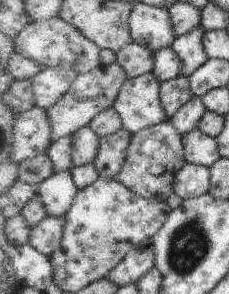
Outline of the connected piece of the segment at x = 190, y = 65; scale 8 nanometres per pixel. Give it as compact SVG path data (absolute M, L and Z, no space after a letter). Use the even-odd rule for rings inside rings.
M201 25L195 32L181 36L173 44L177 54L181 55L184 62L183 77L190 76L199 70L209 59L207 49L205 48L205 27Z

